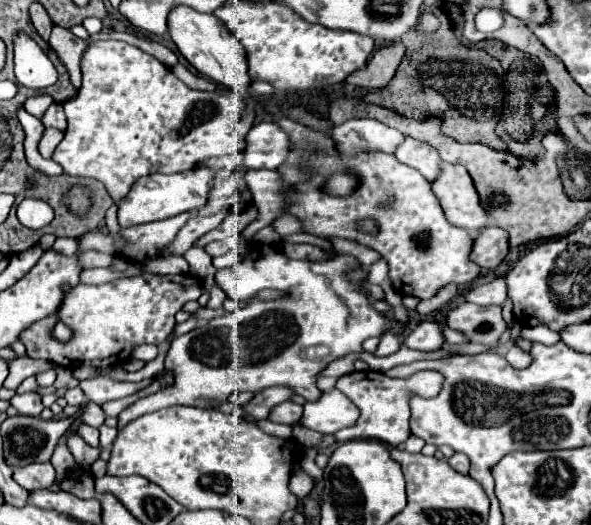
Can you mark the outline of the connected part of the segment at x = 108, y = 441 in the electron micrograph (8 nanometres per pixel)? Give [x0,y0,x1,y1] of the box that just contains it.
[99,424,118,450]

